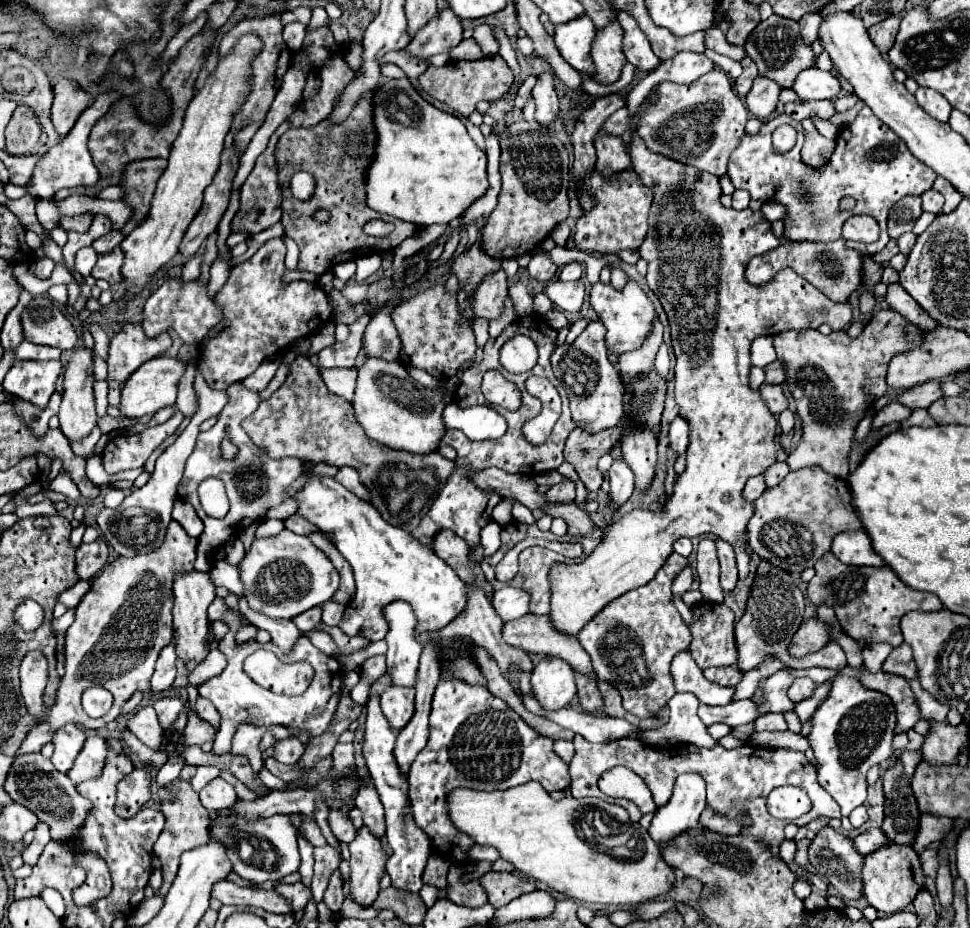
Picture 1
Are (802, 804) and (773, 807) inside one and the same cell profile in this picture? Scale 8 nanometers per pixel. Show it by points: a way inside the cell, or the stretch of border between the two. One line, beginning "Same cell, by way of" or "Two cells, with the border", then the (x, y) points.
Same cell, by way of (801, 806), (781, 802)

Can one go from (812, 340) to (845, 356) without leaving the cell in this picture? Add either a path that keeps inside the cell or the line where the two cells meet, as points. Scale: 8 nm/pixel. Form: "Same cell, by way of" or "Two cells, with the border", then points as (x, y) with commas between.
Same cell, by way of (826, 352)

